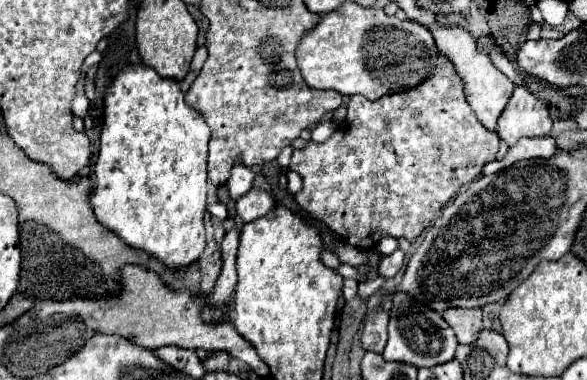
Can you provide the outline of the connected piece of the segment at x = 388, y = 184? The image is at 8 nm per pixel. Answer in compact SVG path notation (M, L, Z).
M438 51L436 71L420 81L420 85L402 93L384 95L376 101L352 95L346 121L338 125L328 141L310 141L304 149L294 149L290 171L296 171L304 183L294 199L312 219L322 221L358 249L374 249L384 237L406 237L414 241L460 187L480 177L484 165L496 159L498 141L496 133L490 133L480 125L466 101L464 83L452 61Z

